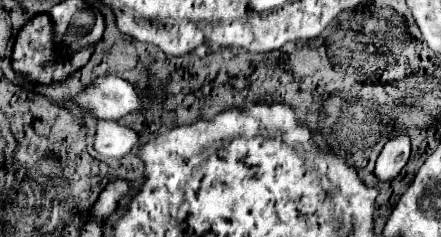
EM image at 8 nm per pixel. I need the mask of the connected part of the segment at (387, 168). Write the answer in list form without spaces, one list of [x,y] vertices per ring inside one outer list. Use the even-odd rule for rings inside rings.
[[[406,134],[392,136],[384,144],[384,148],[376,160],[376,170],[374,170],[376,176],[380,180],[396,178],[400,174],[400,170],[404,168],[404,164],[408,162],[408,156],[410,156],[410,138]]]

